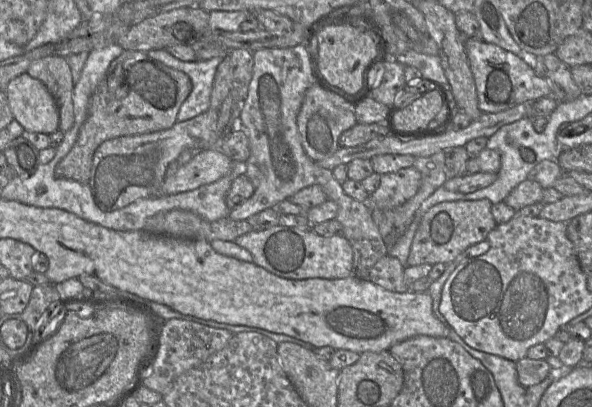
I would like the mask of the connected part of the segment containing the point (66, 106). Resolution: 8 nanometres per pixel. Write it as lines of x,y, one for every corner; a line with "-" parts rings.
47,56
33,61
27,74
40,80
54,97
59,111
59,129
66,132
74,124
73,81
70,66
65,57

